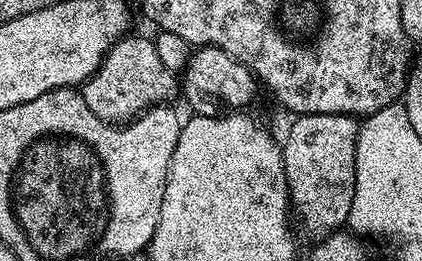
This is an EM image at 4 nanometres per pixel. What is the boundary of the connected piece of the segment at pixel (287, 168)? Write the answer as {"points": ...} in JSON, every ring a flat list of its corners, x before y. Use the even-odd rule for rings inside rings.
{"points":[[304,113,294,118,287,138,282,138,283,174,287,180,290,208,299,216,303,229,315,239,342,230,347,223,349,207,355,190,355,148,359,137,360,122,349,113]]}

